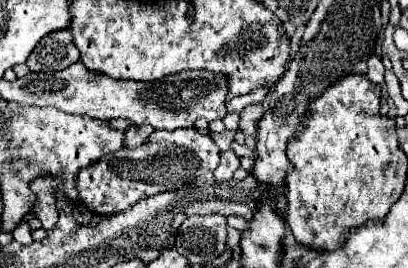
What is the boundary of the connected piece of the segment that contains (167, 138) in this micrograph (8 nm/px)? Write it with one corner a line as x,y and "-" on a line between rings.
176,129
176,131
154,131
144,145
136,147
136,149
128,149
122,147
120,151
110,153
108,157
102,157
96,165
90,165
86,169
80,171
78,175
78,191
80,191
80,201
98,215
106,215
106,213
120,213
128,207
132,207
136,201
140,201
142,197
152,197
156,193
168,191
168,189
180,189
180,185
188,185
188,181
194,181
196,177
200,177
200,173
206,171
214,171
216,165
220,163
220,151
218,145
212,141
212,137
208,137
206,133
198,133
196,129

